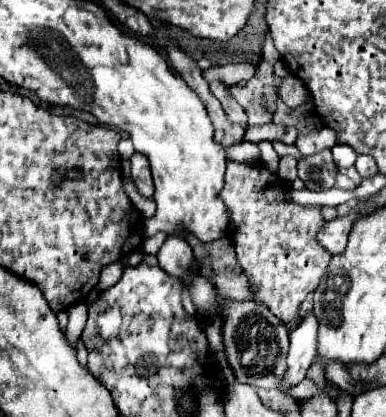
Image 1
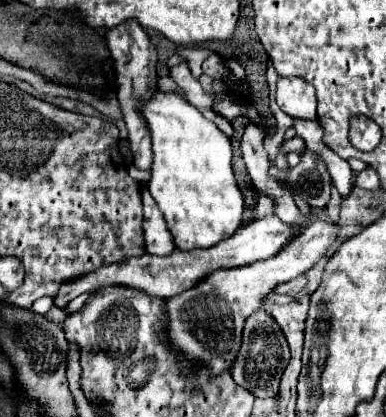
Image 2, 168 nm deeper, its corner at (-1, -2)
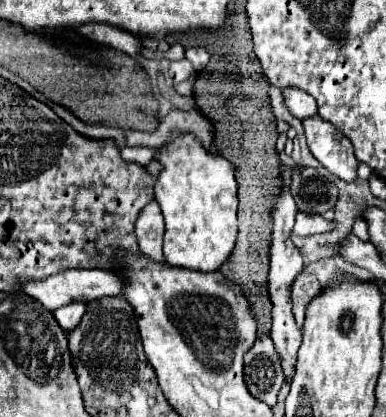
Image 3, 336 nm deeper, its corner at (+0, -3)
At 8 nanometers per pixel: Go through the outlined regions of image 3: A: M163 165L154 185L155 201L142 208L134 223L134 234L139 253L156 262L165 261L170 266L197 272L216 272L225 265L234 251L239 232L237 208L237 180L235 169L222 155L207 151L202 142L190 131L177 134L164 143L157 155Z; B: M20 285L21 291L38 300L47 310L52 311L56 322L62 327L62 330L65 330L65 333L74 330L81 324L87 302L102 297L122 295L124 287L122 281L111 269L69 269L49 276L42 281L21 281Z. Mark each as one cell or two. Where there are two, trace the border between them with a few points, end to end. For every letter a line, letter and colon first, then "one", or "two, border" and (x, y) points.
A: two, border (155, 200), (164, 225), (162, 236), (162, 255), (164, 260)
B: two, border (85, 305), (81, 301), (71, 301), (52, 311)

